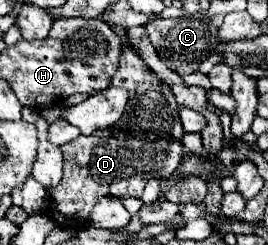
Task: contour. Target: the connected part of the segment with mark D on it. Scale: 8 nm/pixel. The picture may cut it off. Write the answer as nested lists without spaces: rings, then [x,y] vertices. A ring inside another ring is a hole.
[[[114,29],[118,31],[118,35],[122,35],[124,53],[120,55],[120,65],[114,73],[112,83],[128,89],[130,103],[122,119],[114,123],[114,127],[98,129],[94,131],[94,135],[80,135],[78,139],[66,143],[66,147],[60,147],[64,153],[64,175],[56,187],[48,189],[48,217],[64,229],[84,227],[90,219],[92,207],[102,197],[110,195],[118,199],[140,199],[146,181],[170,177],[184,155],[184,149],[180,145],[184,129],[180,125],[178,105],[170,87],[162,83],[154,73],[148,73],[144,61],[128,45],[126,29]]]

